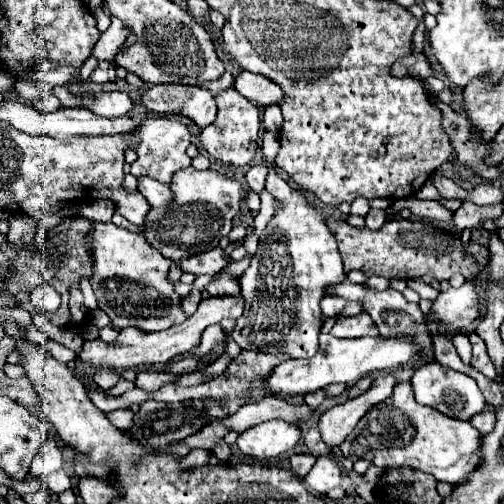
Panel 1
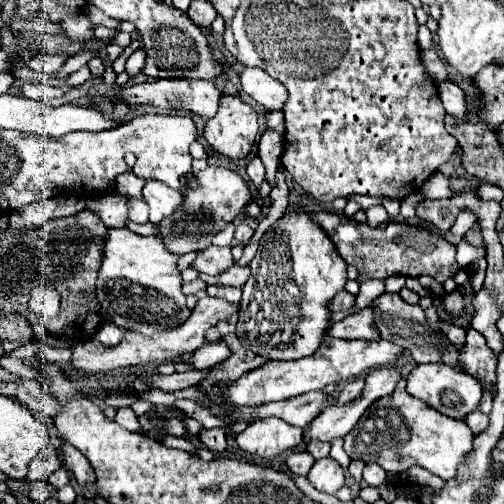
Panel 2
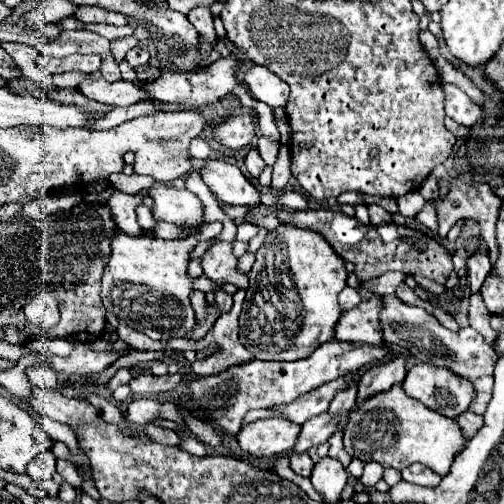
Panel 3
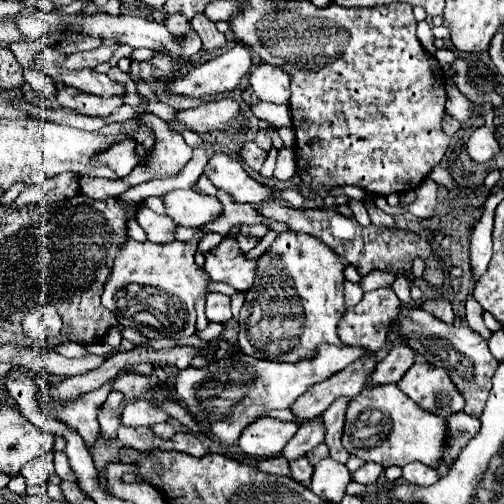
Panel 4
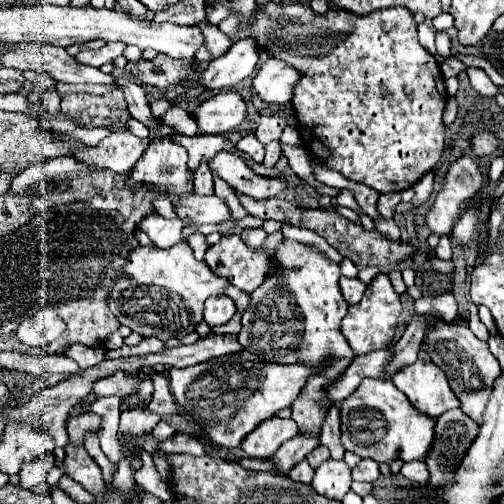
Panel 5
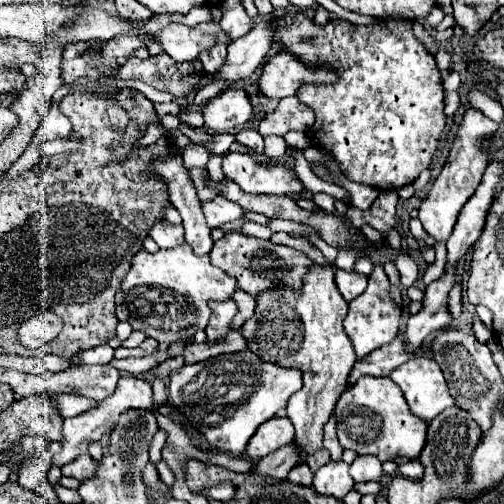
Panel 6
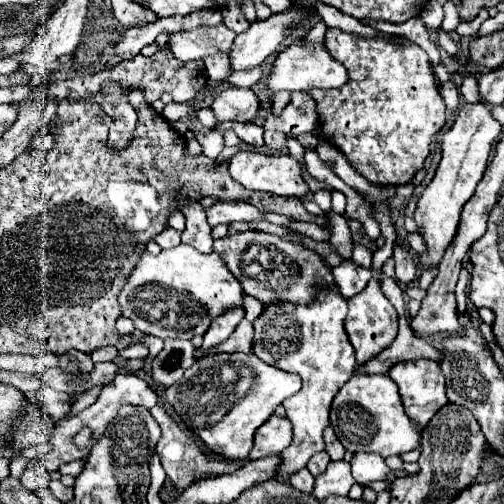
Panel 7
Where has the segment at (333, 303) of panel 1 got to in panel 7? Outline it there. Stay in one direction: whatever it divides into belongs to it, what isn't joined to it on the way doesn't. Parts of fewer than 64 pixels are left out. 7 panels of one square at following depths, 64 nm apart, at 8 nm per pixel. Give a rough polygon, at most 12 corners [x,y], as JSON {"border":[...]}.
{"border":[[344,260],[332,274],[344,298],[362,292],[372,270]]}

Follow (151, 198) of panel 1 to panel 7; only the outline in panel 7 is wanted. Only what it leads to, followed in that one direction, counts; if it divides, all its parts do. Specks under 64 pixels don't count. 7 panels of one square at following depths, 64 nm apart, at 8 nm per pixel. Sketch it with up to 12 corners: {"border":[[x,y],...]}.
{"border":[[216,202],[208,224],[260,222],[264,212],[248,202]]}

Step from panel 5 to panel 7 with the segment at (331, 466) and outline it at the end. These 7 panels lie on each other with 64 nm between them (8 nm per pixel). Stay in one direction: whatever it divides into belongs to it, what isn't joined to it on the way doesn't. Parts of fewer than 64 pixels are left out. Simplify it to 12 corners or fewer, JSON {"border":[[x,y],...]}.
{"border":[[330,462],[316,478],[314,496],[348,494],[354,478],[350,462]]}

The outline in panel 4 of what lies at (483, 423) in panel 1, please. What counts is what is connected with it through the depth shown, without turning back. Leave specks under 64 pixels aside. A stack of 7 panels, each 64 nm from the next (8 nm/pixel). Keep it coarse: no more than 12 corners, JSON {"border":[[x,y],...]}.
{"border":[[464,412],[446,416],[446,446],[434,468],[440,478],[480,430]]}

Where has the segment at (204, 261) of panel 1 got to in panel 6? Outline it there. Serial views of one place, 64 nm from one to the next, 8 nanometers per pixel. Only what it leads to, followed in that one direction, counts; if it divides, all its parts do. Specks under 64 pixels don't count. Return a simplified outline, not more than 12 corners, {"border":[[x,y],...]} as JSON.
{"border":[[228,232],[210,252],[252,296],[300,292],[312,260],[272,240]]}

